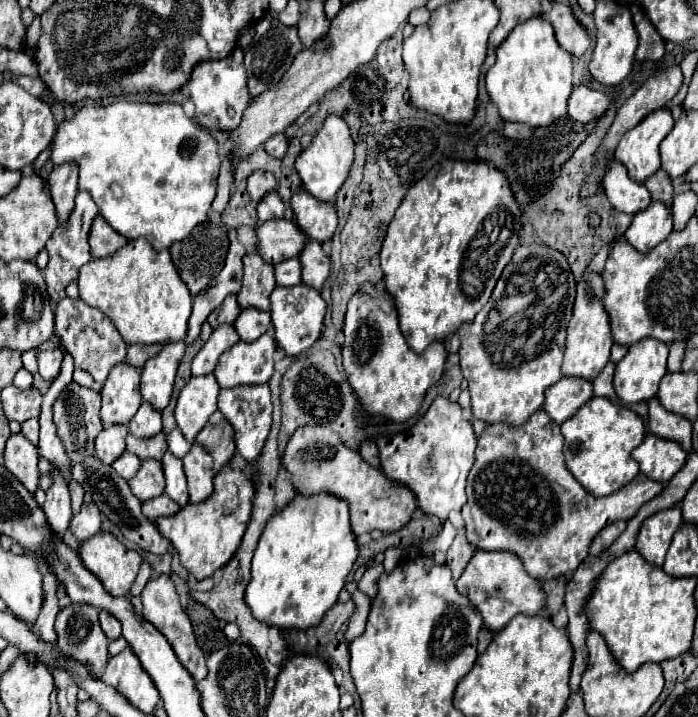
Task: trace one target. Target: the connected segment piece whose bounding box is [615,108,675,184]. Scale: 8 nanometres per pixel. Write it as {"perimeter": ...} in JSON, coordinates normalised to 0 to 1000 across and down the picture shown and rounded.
{"perimeter":[[[947,151],[921,165],[901,184],[895,184],[881,209],[881,223],[895,229],[901,248],[921,257],[947,234],[944,201],[958,187],[964,173],[967,170],[961,165],[961,156]]]}

